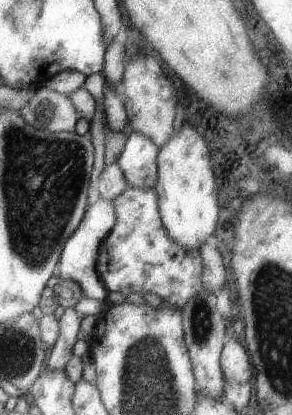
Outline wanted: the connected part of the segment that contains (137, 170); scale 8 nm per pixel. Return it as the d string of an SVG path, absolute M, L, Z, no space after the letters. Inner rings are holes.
M131 132L115 160L127 186L148 190L157 179L156 155L158 147L144 135Z

